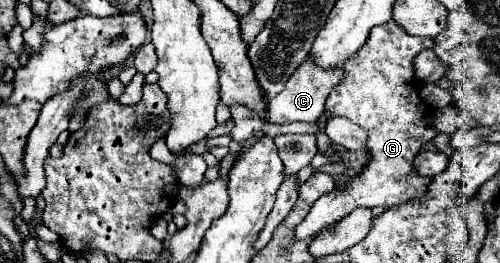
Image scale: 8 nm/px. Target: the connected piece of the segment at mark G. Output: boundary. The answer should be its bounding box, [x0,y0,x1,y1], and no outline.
[294,20,438,240]

